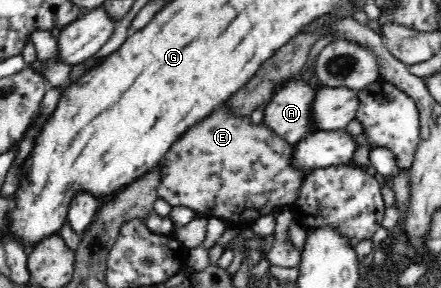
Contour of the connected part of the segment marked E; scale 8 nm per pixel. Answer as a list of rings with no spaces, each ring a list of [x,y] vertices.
[[[222,103],[179,136],[157,162],[157,194],[172,206],[188,206],[195,209],[199,216],[218,218],[227,228],[236,228],[239,232],[244,228],[252,229],[254,222],[262,216],[274,214],[298,200],[300,188],[313,170],[296,167],[294,154],[296,147],[280,138],[266,121],[252,123],[249,115],[236,115],[229,104]]]

